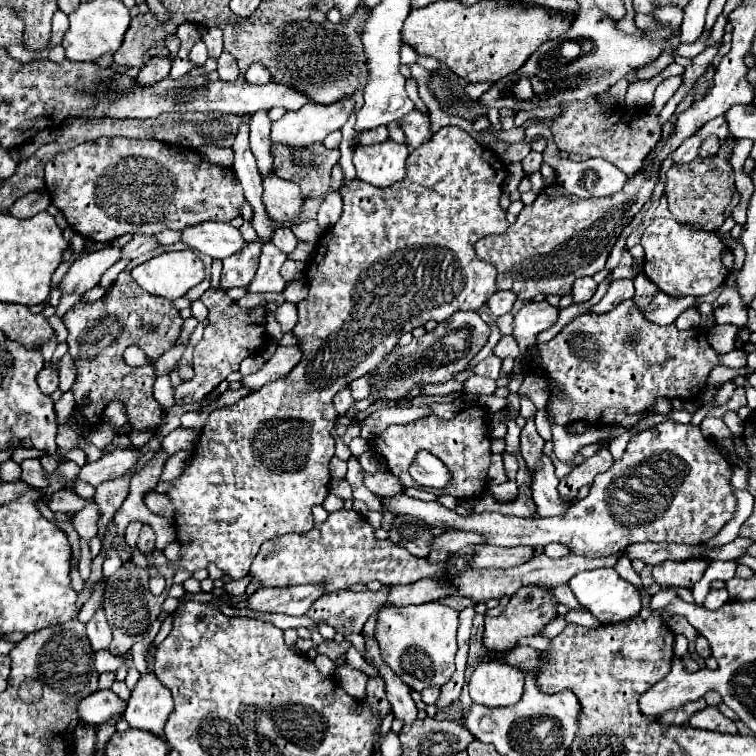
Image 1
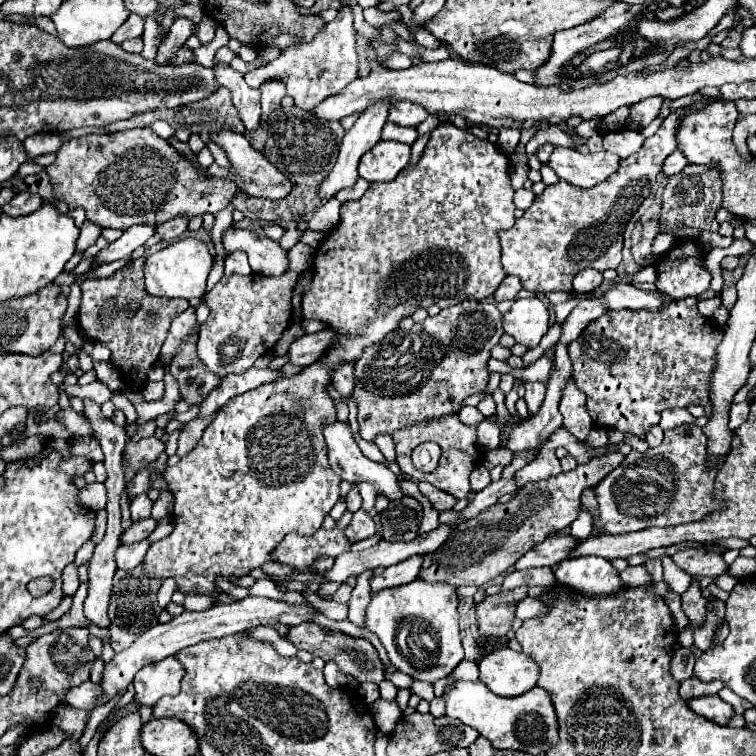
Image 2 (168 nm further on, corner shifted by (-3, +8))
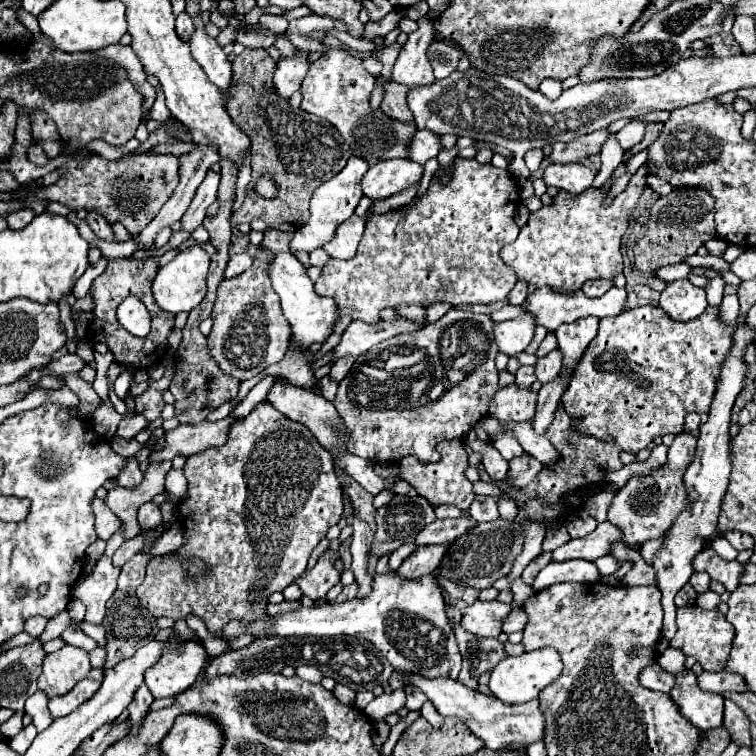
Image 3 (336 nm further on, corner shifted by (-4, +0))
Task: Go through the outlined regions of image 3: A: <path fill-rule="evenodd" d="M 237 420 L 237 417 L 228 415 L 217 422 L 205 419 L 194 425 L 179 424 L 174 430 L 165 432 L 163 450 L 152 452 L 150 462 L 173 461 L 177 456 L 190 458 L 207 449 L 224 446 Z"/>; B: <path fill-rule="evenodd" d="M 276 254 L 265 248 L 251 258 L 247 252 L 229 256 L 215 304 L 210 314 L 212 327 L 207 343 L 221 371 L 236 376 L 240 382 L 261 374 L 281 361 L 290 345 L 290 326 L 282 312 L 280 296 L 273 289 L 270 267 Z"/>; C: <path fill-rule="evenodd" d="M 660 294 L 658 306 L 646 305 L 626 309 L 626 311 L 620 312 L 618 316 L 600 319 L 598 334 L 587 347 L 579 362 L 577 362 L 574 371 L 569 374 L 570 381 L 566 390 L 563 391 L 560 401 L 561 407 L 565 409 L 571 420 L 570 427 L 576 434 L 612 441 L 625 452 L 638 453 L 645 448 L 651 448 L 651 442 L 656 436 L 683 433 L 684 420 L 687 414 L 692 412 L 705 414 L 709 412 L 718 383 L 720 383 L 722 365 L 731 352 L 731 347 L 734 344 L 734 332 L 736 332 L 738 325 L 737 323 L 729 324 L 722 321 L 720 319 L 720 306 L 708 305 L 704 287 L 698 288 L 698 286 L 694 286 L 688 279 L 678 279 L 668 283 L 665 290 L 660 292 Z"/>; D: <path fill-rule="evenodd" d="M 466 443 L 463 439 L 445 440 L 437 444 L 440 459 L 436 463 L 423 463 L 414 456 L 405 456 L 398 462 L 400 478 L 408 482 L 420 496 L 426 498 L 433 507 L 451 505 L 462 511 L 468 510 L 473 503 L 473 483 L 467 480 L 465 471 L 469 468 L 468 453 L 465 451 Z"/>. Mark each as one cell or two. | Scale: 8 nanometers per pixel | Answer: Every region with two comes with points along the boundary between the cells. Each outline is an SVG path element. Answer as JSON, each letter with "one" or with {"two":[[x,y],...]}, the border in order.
{"A":"one","B":{"two":[[253,258],[252,263],[245,271],[224,279]]},"C":{"two":[[707,304],[699,315],[686,321],[673,319],[658,306]]},"D":"one"}

